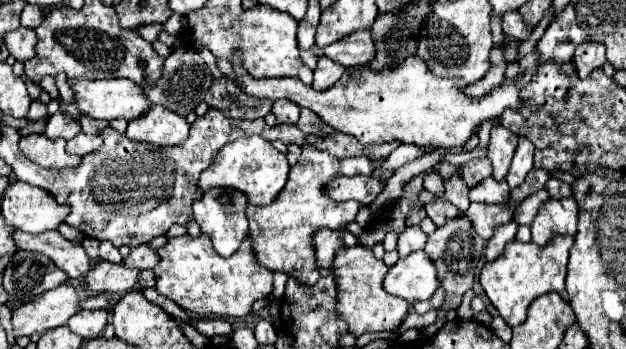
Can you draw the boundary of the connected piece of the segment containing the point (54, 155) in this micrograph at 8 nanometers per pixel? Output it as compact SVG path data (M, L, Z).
M28 135L20 139L20 151L34 163L44 169L64 169L74 167L82 161L82 157L66 153L66 141L56 139L50 141L44 135Z

